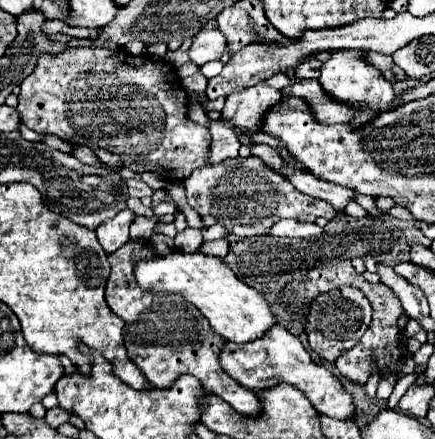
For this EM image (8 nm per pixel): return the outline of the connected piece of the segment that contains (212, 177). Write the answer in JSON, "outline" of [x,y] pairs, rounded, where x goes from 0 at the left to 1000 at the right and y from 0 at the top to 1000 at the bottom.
{"outline":[[[589,355],[451,383],[432,401],[432,410],[423,410],[423,428],[432,465],[460,492],[487,487],[501,501],[501,510],[520,515],[538,538],[611,533],[621,515],[648,497],[722,506],[731,492],[745,492],[754,501],[772,492],[772,478],[754,460],[685,437],[657,405],[611,383],[611,374]]]}

